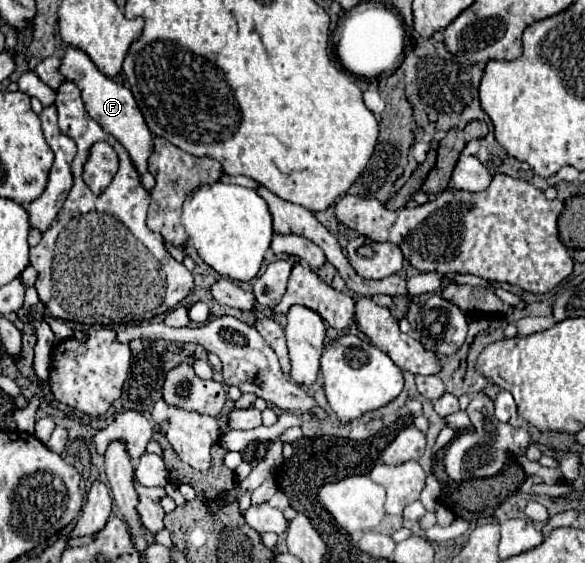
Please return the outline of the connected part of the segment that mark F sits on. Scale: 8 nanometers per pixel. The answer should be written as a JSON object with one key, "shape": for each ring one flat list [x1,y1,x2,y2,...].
{"shape":[[69,48,67,54,63,56,61,60,61,74,75,82,81,90,81,96,83,96,83,104,85,104,85,110,87,114,91,114,91,118,109,134,113,134,123,146,125,150,129,152,135,168,143,174,147,172,147,158,153,150,153,138,151,138,151,132,137,108,137,102,131,94,131,90,127,90,125,86,113,82,111,78,107,78,105,74,101,74,97,70,97,66,93,64,93,60,79,48]]}

